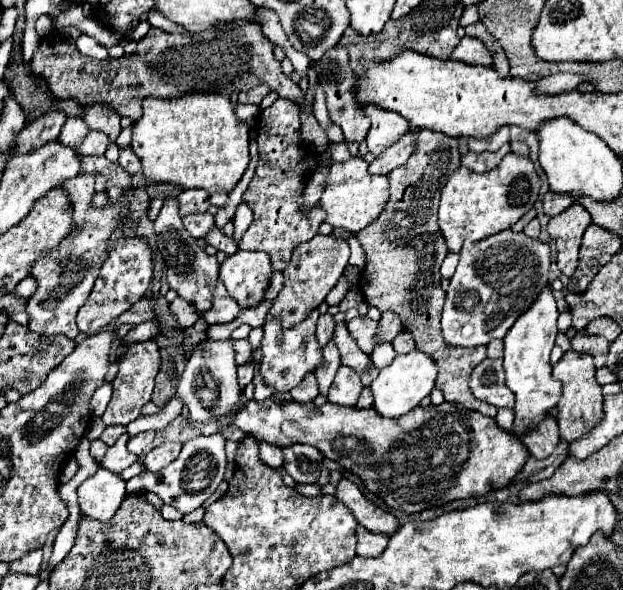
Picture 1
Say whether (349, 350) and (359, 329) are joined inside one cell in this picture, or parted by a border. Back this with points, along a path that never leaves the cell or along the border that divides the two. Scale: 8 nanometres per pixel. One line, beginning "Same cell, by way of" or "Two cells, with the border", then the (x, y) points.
Two cells, with the border (347, 323), (348, 332), (356, 341), (356, 344), (358, 344), (360, 350), (370, 355)

